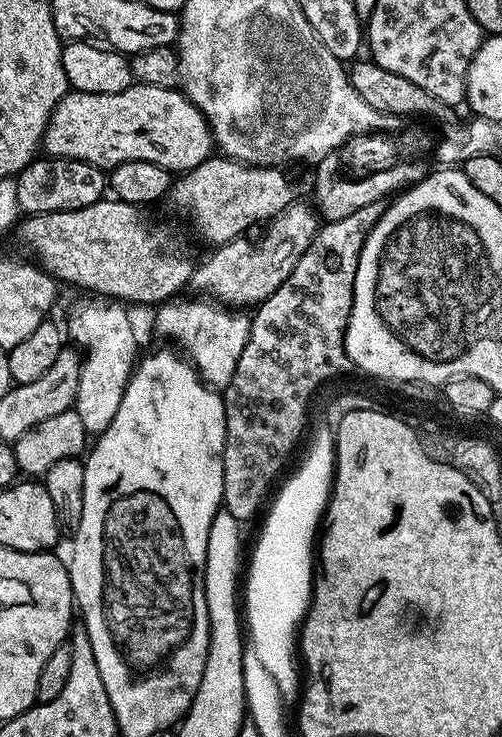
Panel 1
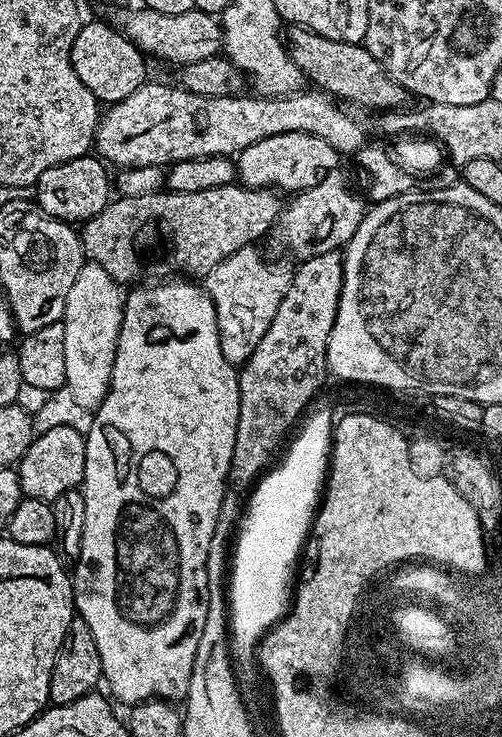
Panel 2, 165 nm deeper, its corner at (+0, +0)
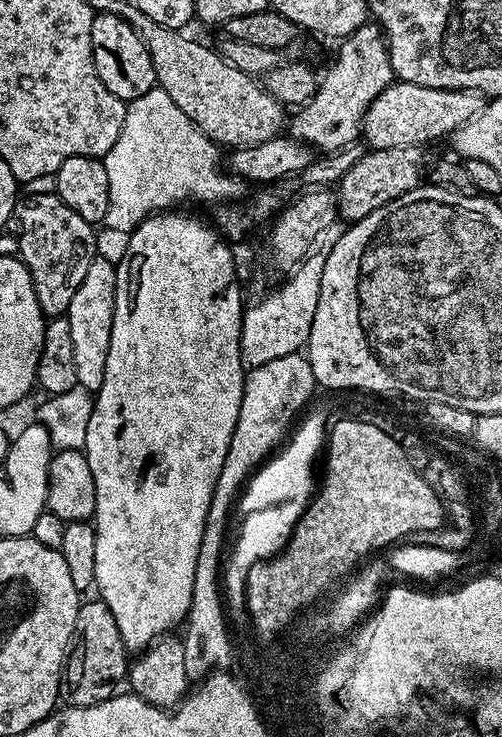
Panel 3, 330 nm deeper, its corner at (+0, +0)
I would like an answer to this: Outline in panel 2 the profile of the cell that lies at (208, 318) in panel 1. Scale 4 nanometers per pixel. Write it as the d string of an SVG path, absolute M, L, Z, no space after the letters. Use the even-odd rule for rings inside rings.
M249 246L230 254L230 258L222 258L222 262L218 262L218 266L214 266L214 270L210 270L202 278L202 287L216 307L222 354L226 354L226 358L234 366L244 365L250 354L254 354L258 342L262 342L262 334L270 330L270 322L274 322L274 314L278 314L278 305L282 303L282 298L286 298L286 290L290 290L292 281L291 267L279 268L278 265L271 264L258 249L259 247Z

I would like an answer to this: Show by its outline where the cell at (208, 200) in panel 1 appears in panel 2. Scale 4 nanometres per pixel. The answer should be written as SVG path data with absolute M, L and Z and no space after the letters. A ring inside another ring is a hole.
M287 132L262 138L254 142L254 146L246 146L246 150L235 157L234 163L239 183L244 187L270 188L281 193L295 194L317 184L327 172L337 171L341 167L340 160L341 153L330 146L326 138L305 132Z

